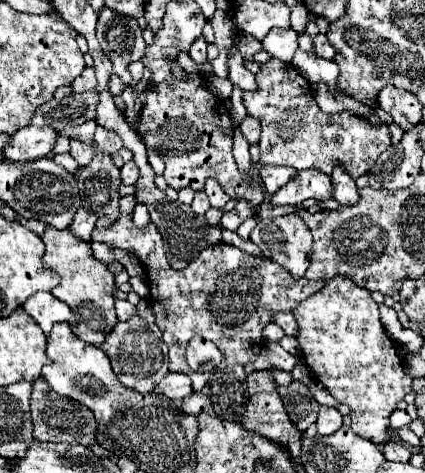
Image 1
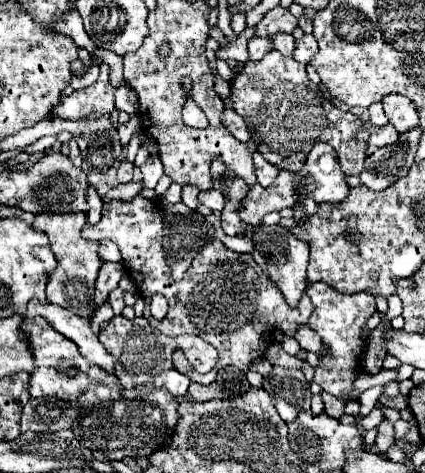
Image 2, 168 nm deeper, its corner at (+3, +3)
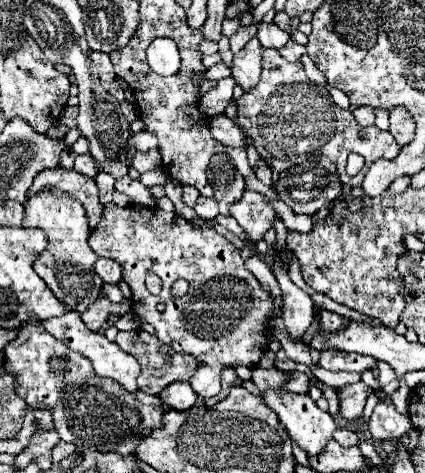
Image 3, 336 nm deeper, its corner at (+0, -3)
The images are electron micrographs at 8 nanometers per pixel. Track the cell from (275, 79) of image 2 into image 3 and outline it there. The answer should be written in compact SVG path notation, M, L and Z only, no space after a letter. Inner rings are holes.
M268 48L262 52L260 82L238 98L238 124L246 134L252 136L256 150L274 172L284 172L302 160L314 160L314 156L326 156L338 166L340 180L348 186L360 186L366 170L378 158L394 158L400 152L400 146L390 132L382 132L376 126L362 128L350 110L342 110L334 104L326 86L312 84L306 78L300 60L288 62L280 56L280 52ZM362 130L366 130L366 140L358 136ZM350 152L356 152L366 160L356 178L350 178L344 170Z

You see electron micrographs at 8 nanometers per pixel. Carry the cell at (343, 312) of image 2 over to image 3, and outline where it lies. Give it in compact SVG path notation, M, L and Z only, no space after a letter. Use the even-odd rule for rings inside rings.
M318 308L320 314L320 326L326 328L326 332L338 332L338 328L342 328L342 324L346 324L346 316L340 316L336 312L330 312L326 308Z

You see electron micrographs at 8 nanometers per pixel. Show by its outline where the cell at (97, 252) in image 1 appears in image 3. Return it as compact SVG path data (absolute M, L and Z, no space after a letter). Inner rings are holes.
M98 258L94 264L94 270L106 284L118 284L122 280L122 266L116 260Z

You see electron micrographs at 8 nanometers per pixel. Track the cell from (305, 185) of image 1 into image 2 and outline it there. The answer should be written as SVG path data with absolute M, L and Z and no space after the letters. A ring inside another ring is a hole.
M283 170L269 188L263 188L261 184L249 186L249 192L239 208L239 218L245 224L259 226L265 214L291 208L295 202L297 198L295 190L291 190L291 172Z

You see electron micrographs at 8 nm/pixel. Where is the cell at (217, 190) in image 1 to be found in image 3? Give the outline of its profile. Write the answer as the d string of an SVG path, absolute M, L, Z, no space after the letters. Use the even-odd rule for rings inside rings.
M200 196L198 202L196 202L196 206L194 206L194 210L196 210L196 214L200 218L214 220L218 216L218 202L216 202L216 198L204 198L204 196Z

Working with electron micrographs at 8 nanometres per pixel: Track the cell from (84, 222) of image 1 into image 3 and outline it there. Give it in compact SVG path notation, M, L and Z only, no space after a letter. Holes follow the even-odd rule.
M98 172L98 176L94 178L98 184L98 196L100 196L100 204L106 206L112 200L112 192L114 192L114 178L106 172Z

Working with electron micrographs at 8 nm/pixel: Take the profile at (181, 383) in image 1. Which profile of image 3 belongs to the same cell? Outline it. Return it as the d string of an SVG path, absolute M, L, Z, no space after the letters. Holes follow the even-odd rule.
M174 382L168 384L162 392L160 392L160 400L174 410L188 410L190 406L196 404L198 396L192 390L192 386L188 382Z

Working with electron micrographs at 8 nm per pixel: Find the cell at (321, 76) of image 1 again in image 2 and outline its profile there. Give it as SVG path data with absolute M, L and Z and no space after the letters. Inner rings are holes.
M279 32L275 36L271 36L275 50L279 50L283 56L293 56L293 48L295 48L295 38L291 34Z

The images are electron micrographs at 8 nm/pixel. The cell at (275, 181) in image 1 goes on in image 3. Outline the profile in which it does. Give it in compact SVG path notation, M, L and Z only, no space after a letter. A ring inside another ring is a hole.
M262 158L254 164L254 174L256 174L256 178L258 178L262 184L272 186L272 170L270 170L270 166L268 166Z

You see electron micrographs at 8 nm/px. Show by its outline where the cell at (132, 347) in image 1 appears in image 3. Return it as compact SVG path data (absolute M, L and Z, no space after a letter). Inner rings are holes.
M130 330L130 332L118 332L116 344L128 352L130 356L134 356L142 368L142 374L138 376L138 388L142 392L148 394L160 394L160 390L176 380L190 380L190 376L194 374L194 370L198 368L198 360L194 360L194 356L190 354L180 354L174 352L172 348L166 348L166 344L162 344L156 336L144 332L144 330Z

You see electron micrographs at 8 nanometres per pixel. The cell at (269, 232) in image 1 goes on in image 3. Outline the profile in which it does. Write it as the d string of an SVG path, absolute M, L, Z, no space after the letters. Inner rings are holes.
M274 256L272 262L272 272L282 288L282 300L284 300L284 314L282 320L294 340L300 340L302 334L308 330L312 318L314 318L314 302L312 298L298 288L288 274L288 268L282 260L282 256Z

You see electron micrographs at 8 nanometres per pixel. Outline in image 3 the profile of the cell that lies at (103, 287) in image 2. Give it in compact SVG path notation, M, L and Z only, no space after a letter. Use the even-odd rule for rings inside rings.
M100 296L82 314L82 320L84 320L84 324L90 330L100 330L102 324L108 320L108 316L112 316L112 314L126 314L126 312L130 312L130 300L122 300L120 304L112 304L110 300L106 300L106 296Z

